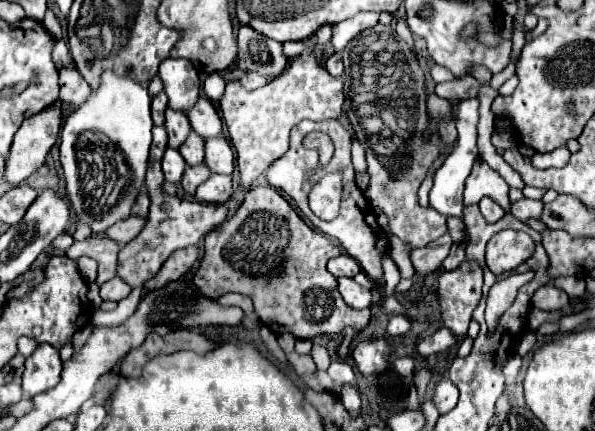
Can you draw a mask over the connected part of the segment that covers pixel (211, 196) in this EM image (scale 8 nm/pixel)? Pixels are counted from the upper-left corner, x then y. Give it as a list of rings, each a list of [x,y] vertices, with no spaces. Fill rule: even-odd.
[[[210,174],[210,178],[196,190],[196,198],[210,204],[228,202],[230,196],[232,196],[232,178],[222,174]]]

